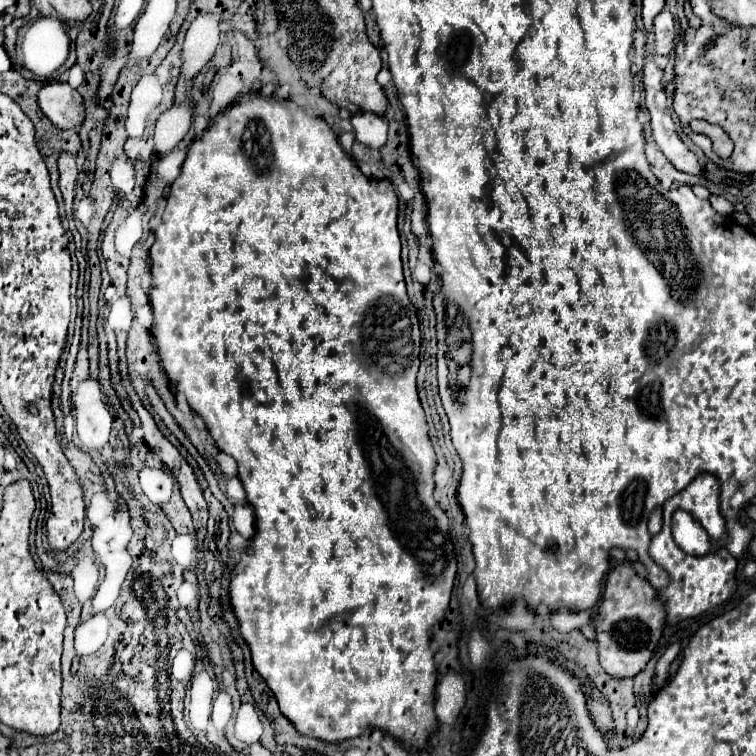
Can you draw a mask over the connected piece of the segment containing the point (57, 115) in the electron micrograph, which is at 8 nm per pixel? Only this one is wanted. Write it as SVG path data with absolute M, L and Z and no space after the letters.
M48 82L36 100L42 114L60 130L76 128L84 120L82 96L66 82Z

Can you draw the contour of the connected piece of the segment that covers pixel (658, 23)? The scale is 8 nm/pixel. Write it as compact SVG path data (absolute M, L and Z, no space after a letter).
M662 10L654 20L656 34L656 54L670 54L676 40L676 20L668 10Z

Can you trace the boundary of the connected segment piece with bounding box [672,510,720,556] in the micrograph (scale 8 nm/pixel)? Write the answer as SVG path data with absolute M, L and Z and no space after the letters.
M676 510L672 516L672 536L676 536L676 542L680 542L680 546L694 556L708 554L720 547L717 542L710 542L698 520L690 514L682 514L682 510Z

